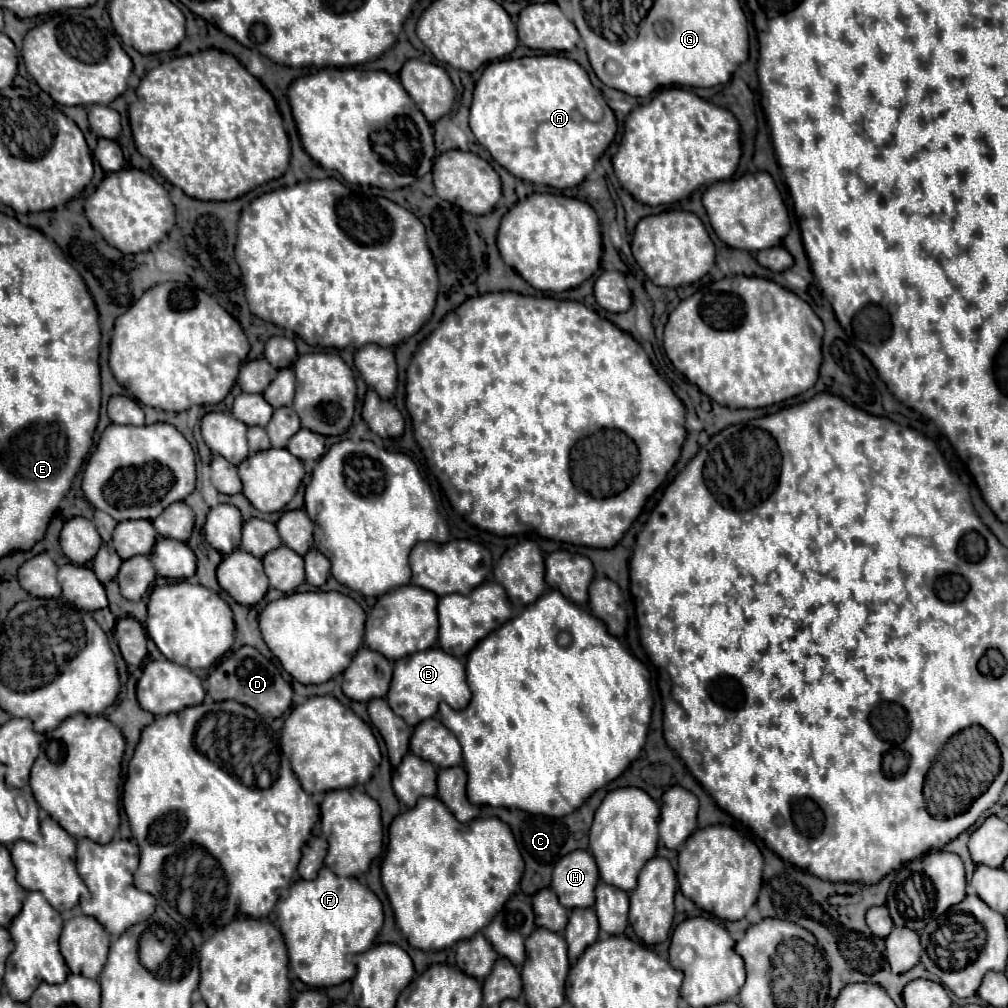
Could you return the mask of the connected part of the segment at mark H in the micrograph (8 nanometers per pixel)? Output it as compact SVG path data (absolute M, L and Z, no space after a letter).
M572 851L562 857L552 873L552 889L564 907L592 907L598 885L598 867L588 851Z

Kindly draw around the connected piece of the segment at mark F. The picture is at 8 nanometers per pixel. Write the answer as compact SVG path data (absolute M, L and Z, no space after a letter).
M322 867L314 881L296 881L286 897L278 901L278 925L284 935L290 969L300 981L314 987L340 985L354 977L354 957L370 949L382 929L382 903L358 879L338 877L328 867Z

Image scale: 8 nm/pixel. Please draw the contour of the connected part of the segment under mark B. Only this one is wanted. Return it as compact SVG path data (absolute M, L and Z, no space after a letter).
M440 647L402 657L394 665L394 679L386 701L390 709L394 709L394 713L398 713L412 727L422 723L424 719L434 717L442 701L446 701L452 709L466 709L466 705L470 703L470 687L466 683L464 663L456 657L450 657Z

